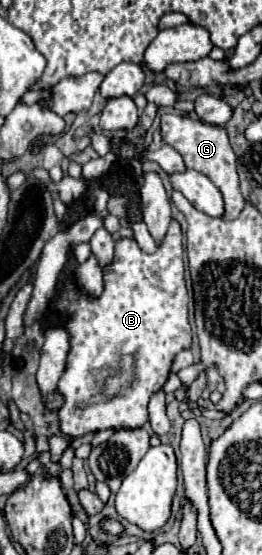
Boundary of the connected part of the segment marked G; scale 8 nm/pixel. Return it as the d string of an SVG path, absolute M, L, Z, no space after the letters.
M166 113L162 115L162 123L160 123L160 133L162 139L174 147L182 157L188 169L200 171L204 175L208 175L208 179L222 191L222 195L226 197L226 213L222 219L236 219L240 215L240 211L244 209L246 201L240 195L240 187L238 187L238 171L236 171L236 153L230 147L228 141L228 131L224 127L218 125L210 125L204 123L200 119L190 119L190 117L182 117L182 115L174 115L174 113Z

